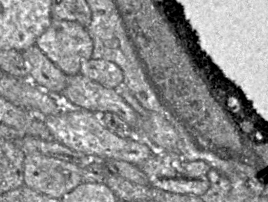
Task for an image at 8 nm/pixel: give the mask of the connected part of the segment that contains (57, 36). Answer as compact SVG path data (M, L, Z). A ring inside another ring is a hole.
M52 19L36 45L67 76L80 73L82 64L92 58L93 41L87 28L72 21Z

